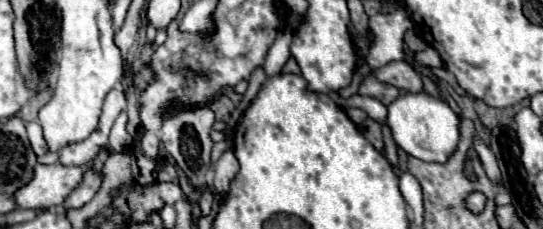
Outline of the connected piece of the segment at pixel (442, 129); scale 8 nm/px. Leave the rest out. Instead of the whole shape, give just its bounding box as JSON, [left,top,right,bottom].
[386,92,460,162]

